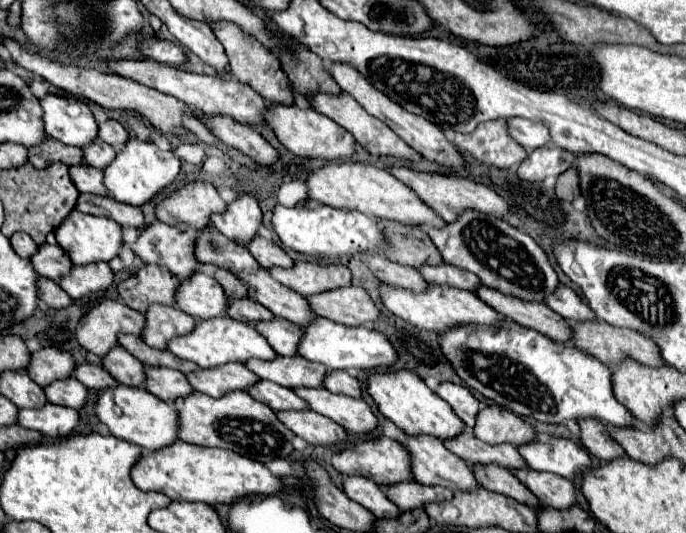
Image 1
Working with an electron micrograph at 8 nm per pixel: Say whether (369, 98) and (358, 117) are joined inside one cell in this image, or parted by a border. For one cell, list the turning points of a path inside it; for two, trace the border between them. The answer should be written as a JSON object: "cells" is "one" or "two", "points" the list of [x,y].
{"cells":"two","points":[[343,90],[349,95],[353,95],[357,103],[369,112],[369,115],[377,117],[377,119],[387,124]]}

